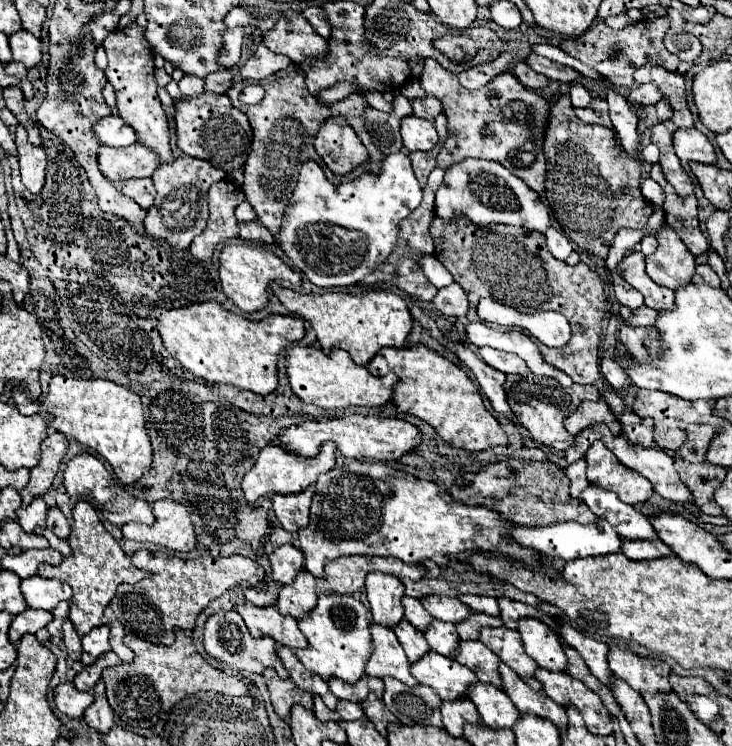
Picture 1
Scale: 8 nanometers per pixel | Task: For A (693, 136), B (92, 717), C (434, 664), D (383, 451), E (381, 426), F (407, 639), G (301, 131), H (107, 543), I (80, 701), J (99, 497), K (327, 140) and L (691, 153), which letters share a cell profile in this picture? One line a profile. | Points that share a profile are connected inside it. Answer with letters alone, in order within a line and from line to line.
A L
B
C
D E
F
G
H
I
J
K

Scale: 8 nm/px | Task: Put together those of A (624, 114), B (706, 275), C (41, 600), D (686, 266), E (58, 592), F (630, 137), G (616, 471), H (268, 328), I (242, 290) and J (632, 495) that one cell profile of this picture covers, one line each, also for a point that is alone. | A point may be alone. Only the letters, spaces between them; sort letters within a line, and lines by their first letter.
A F
B
C E
D
G J
H
I

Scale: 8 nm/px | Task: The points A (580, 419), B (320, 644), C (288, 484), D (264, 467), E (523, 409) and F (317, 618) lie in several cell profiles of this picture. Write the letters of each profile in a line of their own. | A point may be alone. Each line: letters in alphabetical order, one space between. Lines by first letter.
A
B F
C D
E

